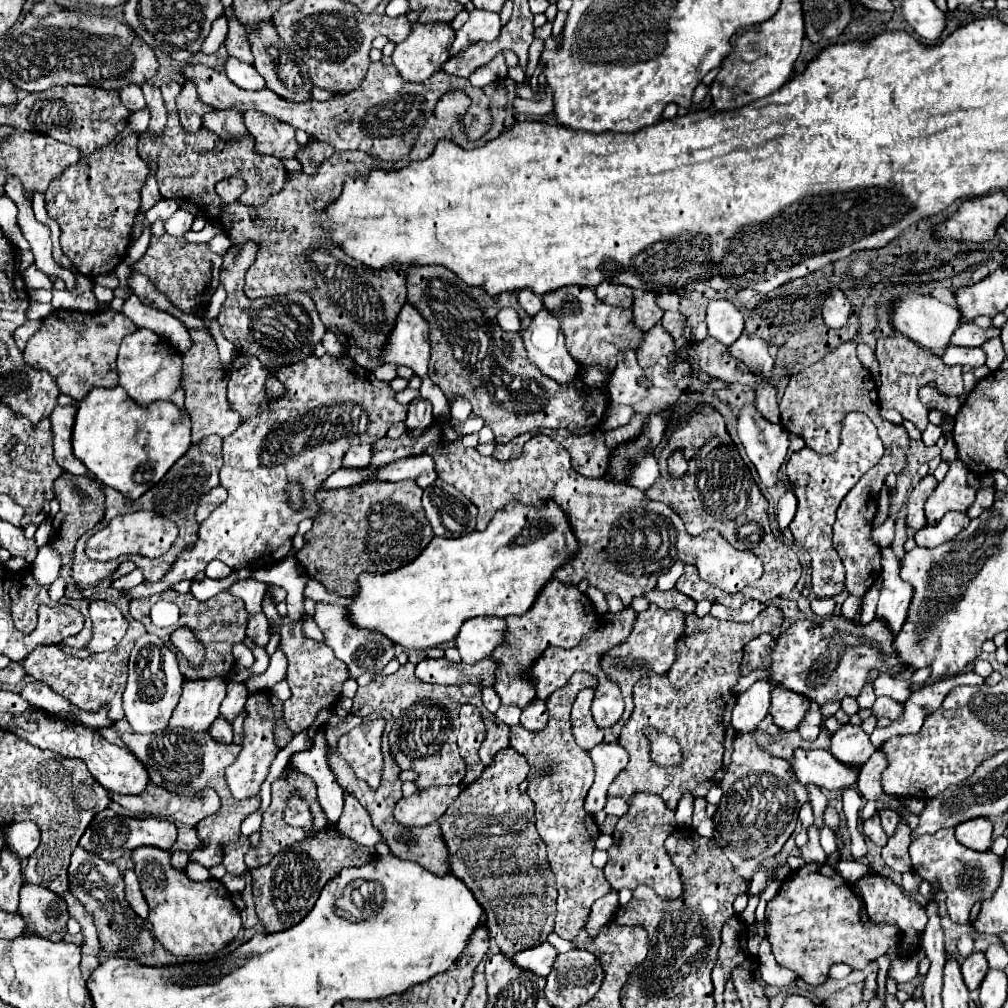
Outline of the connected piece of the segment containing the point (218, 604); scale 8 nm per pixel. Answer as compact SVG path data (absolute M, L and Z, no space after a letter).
M169 593L171 603L175 603L181 609L181 617L179 623L175 627L167 627L167 629L157 629L157 635L161 635L167 641L167 633L173 633L179 627L187 627L193 631L195 639L199 643L203 643L207 647L207 673L199 673L199 675L207 675L207 677L215 677L215 675L225 675L225 679L229 679L229 671L235 663L233 655L231 655L231 647L239 641L245 639L245 627L249 621L249 613L245 611L245 603L243 599L231 595L231 593L219 593L207 601L197 601L191 593Z

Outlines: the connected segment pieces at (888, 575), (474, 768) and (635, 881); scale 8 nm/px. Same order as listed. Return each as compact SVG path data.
M891 547L881 549L881 565L883 565L883 571L881 571L883 585L881 585L879 605L877 605L877 617L885 619L885 623L897 635L905 623L905 615L913 599L913 587L909 587L909 583L901 579L899 575L901 563L893 555Z
M461 705L459 711L459 719L461 719L461 729L459 729L459 751L467 763L467 775L463 779L465 785L477 781L477 777L481 777L485 765L481 763L477 751L485 739L485 725L483 719L477 711L477 707L473 705Z
M639 791L627 802L629 809L623 817L619 817L613 839L615 845L609 847L609 861L603 867L605 877L609 879L611 887L629 887L635 889L639 885L651 887L661 899L677 899L683 893L683 881L677 873L673 861L669 859L663 843L665 839L677 829L675 811L665 807L665 801L659 795L649 795Z

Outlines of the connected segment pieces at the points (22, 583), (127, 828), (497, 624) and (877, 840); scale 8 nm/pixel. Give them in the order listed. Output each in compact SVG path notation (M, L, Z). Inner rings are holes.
M23 569L17 575L13 575L13 585L9 590L11 597L11 615L15 621L15 627L21 633L33 633L37 627L37 607L40 604L52 606L67 603L63 597L61 601L52 602L48 596L49 586L40 586L35 581L31 569Z
M109 807L101 813L97 813L93 817L93 823L87 827L87 831L83 833L79 845L87 851L95 851L99 853L105 861L115 861L117 857L121 855L127 855L131 853L135 847L141 847L141 845L153 845L153 847L159 847L159 849L171 849L173 843L177 841L177 827L175 823L167 821L167 819L157 819L157 817L151 817L151 819L133 819L133 817L121 817L117 813L113 813Z
M475 617L463 623L455 647L461 653L463 663L477 663L489 657L501 641L505 641L507 623L501 617Z
M879 813L871 815L871 817L863 823L863 835L865 835L865 837L869 837L875 845L883 847L883 843L887 841L887 835L885 835L885 831L883 831L883 827L881 827Z

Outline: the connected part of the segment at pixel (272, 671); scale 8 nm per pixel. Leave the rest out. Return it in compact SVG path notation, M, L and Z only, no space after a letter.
M277 649L271 657L269 669L263 675L251 677L249 681L245 681L249 693L257 691L257 689L271 689L275 683L283 681L287 677L287 657L281 653L281 649Z

